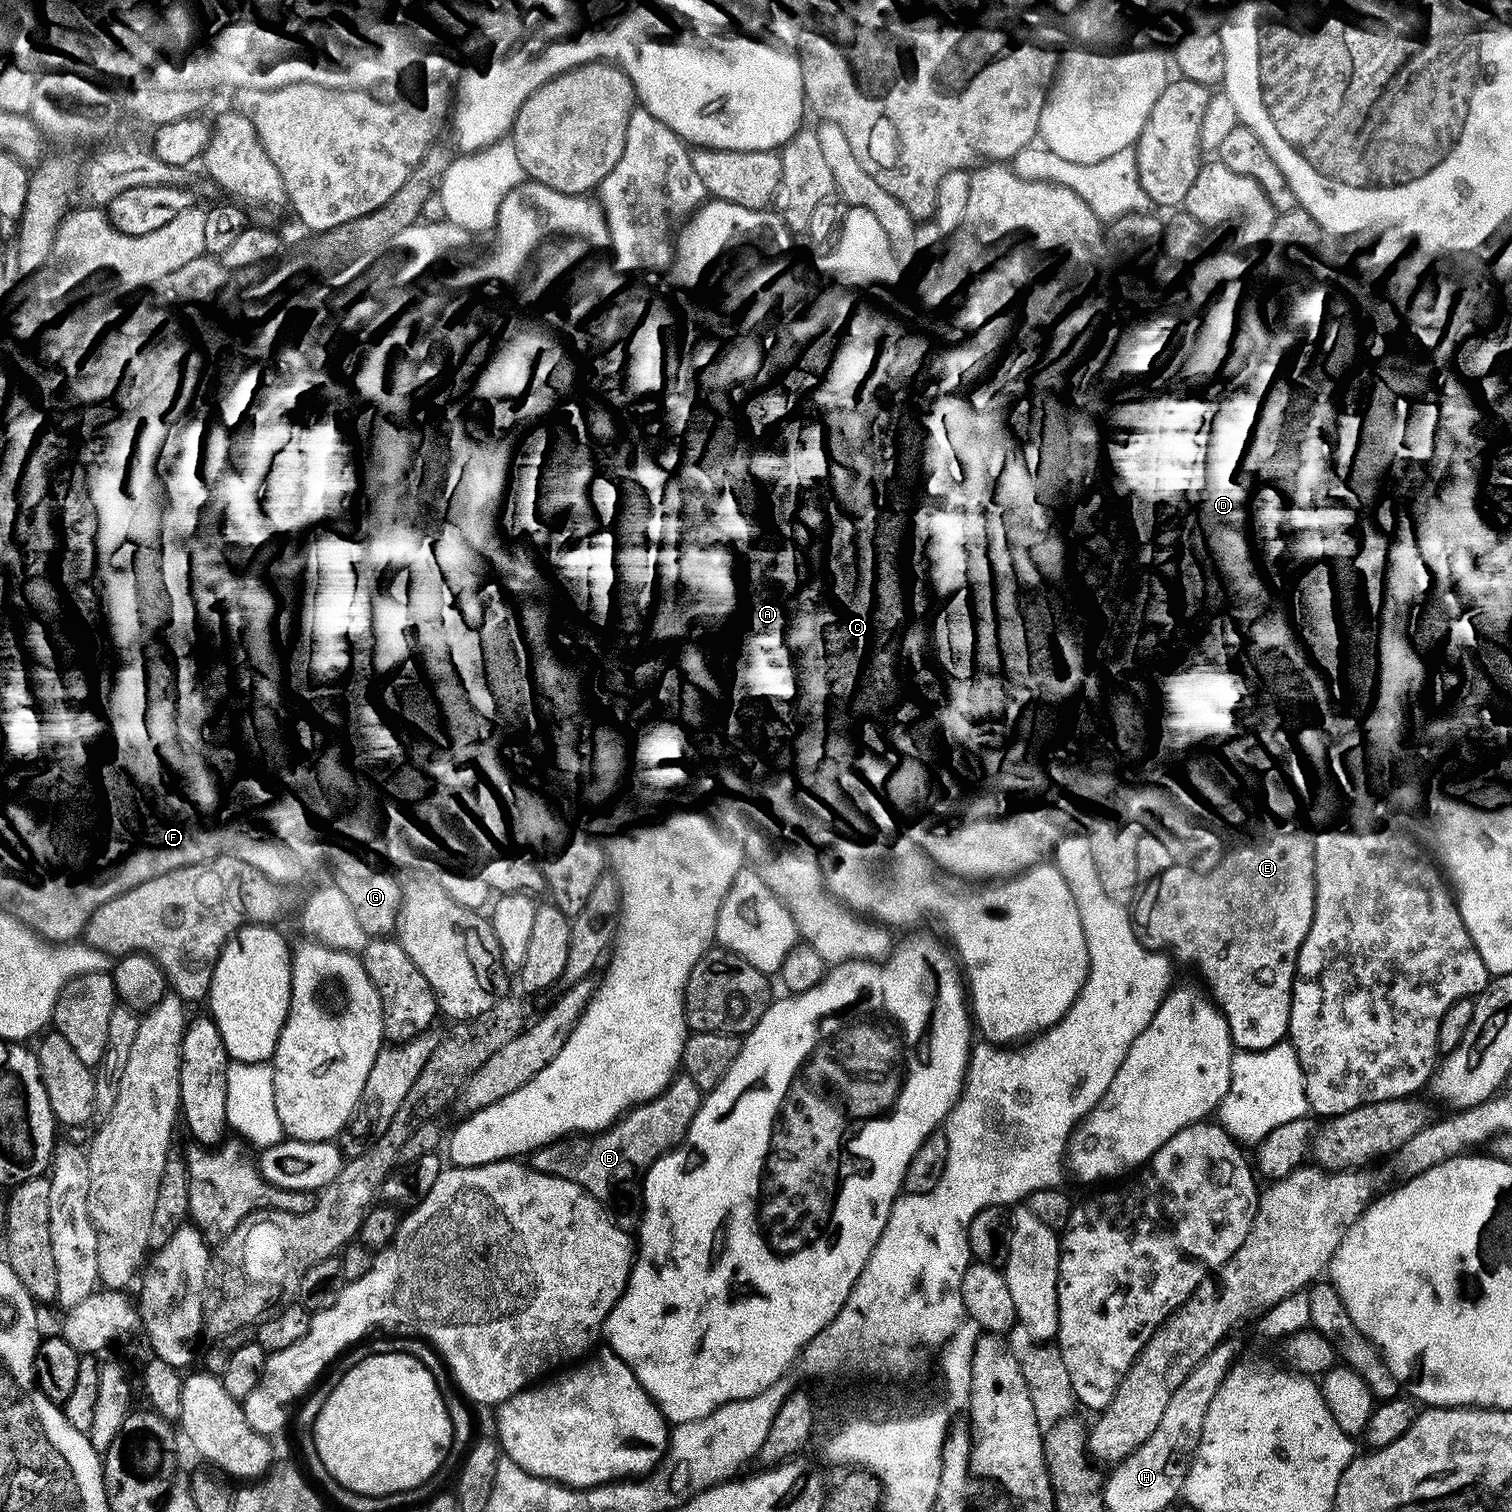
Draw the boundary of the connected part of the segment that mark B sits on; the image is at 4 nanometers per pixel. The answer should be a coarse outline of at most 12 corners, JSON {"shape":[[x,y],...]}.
{"shape":[[677,1075],[603,1132],[536,1149],[635,1229],[644,1173],[683,1141],[700,1088]]}

